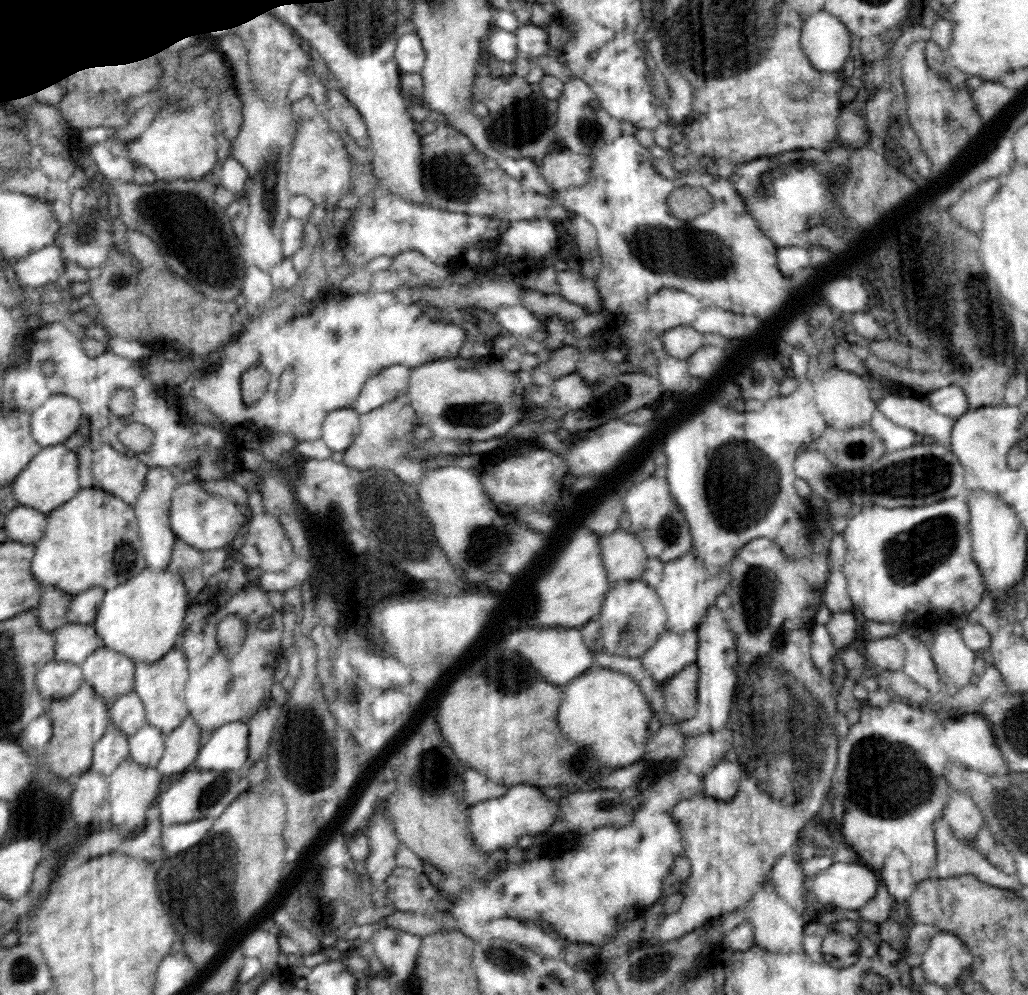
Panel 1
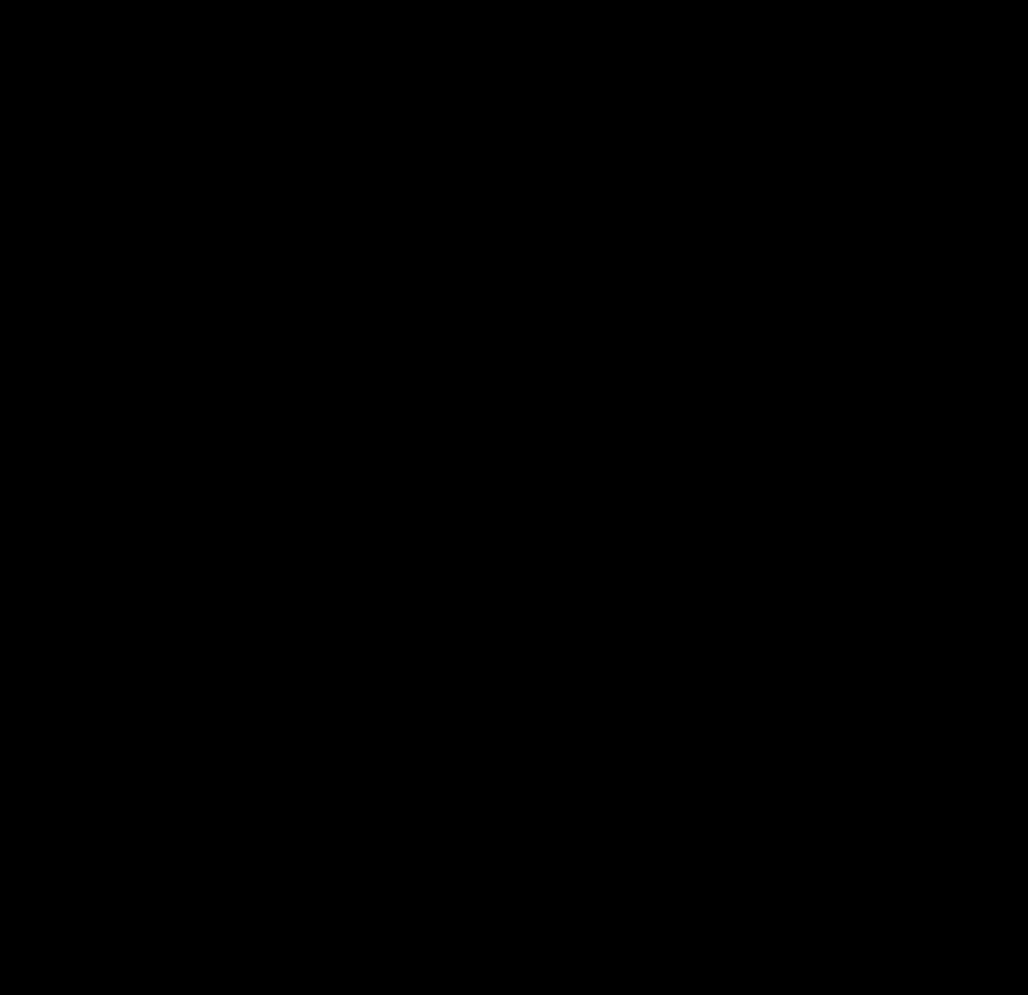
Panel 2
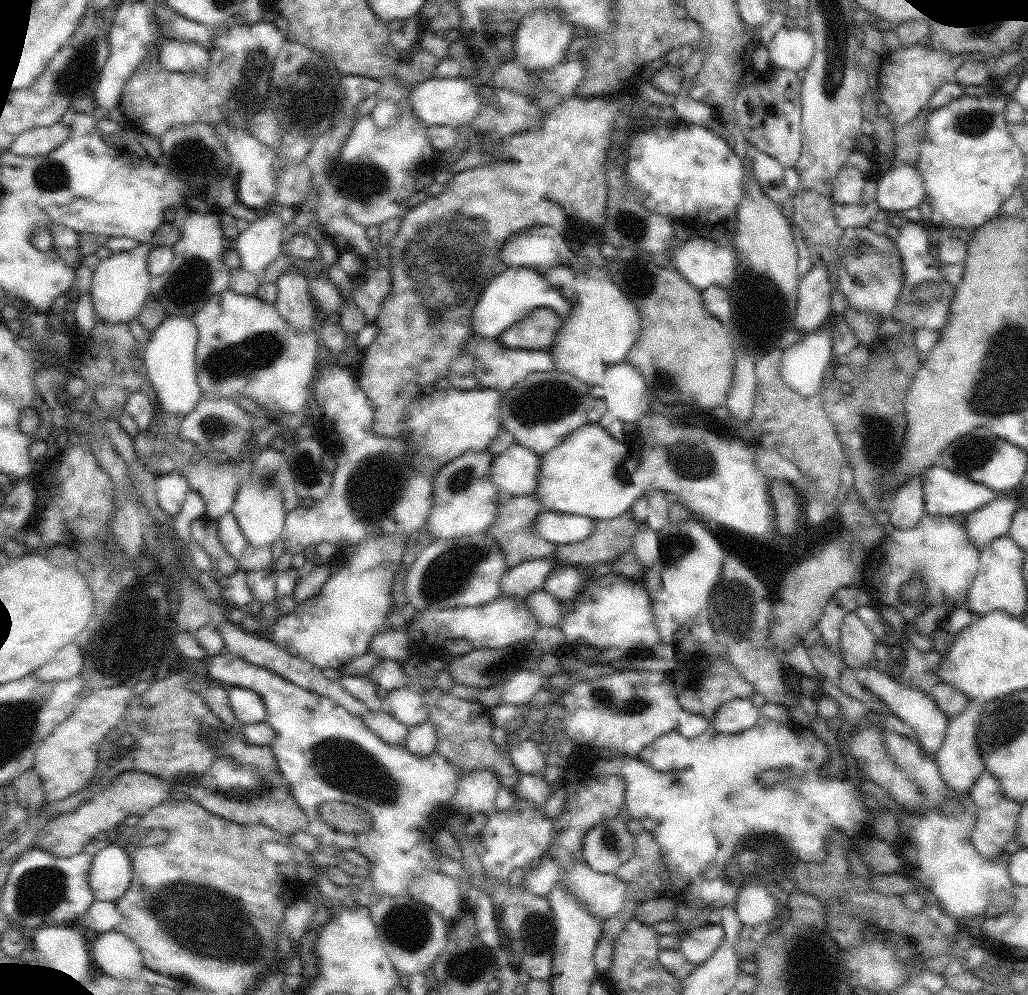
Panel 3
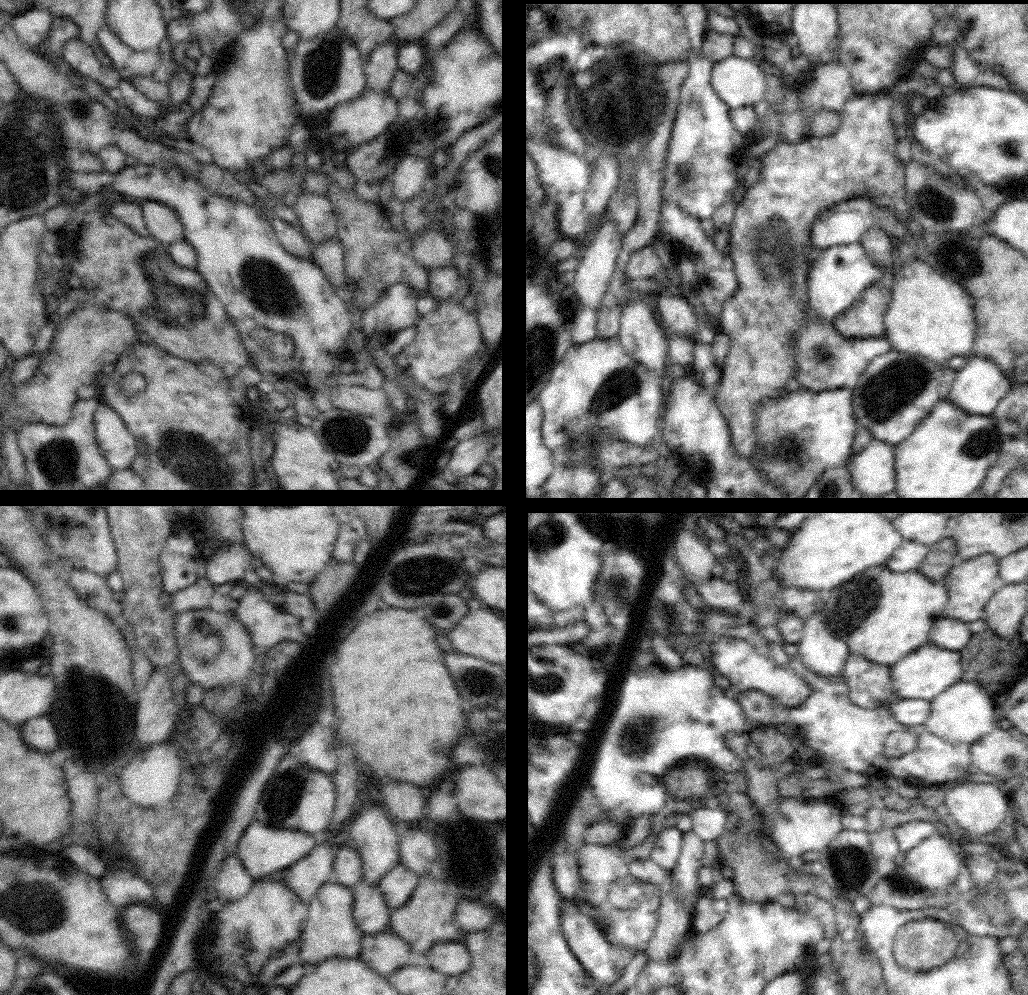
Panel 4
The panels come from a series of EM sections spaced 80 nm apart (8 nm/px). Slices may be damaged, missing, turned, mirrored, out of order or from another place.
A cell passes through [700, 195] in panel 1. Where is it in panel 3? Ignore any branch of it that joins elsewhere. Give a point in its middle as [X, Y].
[341, 817]

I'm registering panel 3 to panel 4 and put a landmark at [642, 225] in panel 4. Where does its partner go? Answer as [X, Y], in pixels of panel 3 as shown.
[311, 214]

